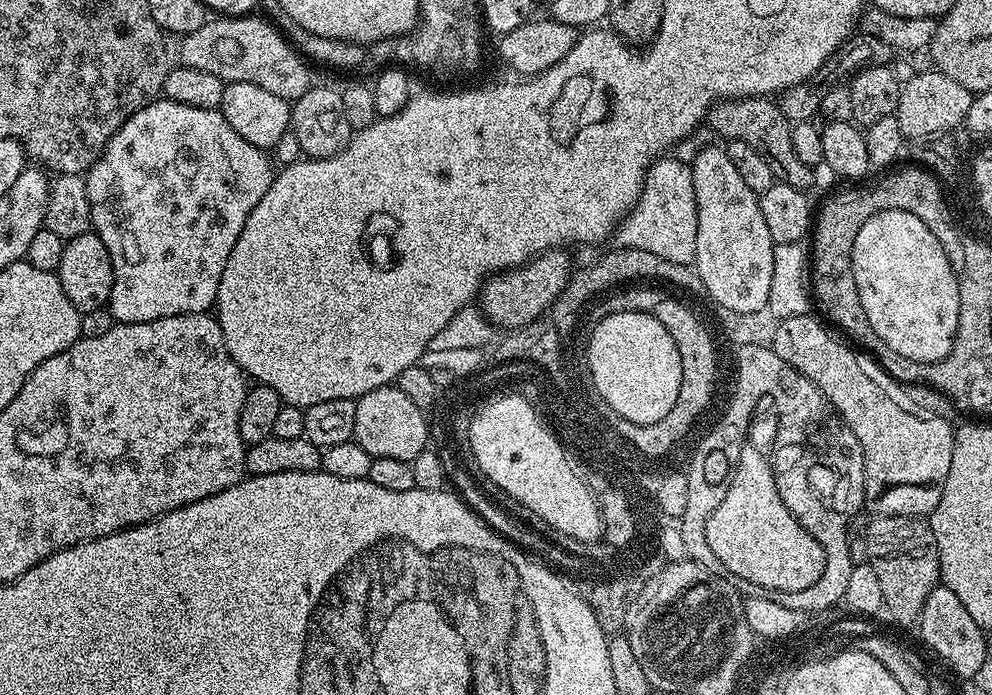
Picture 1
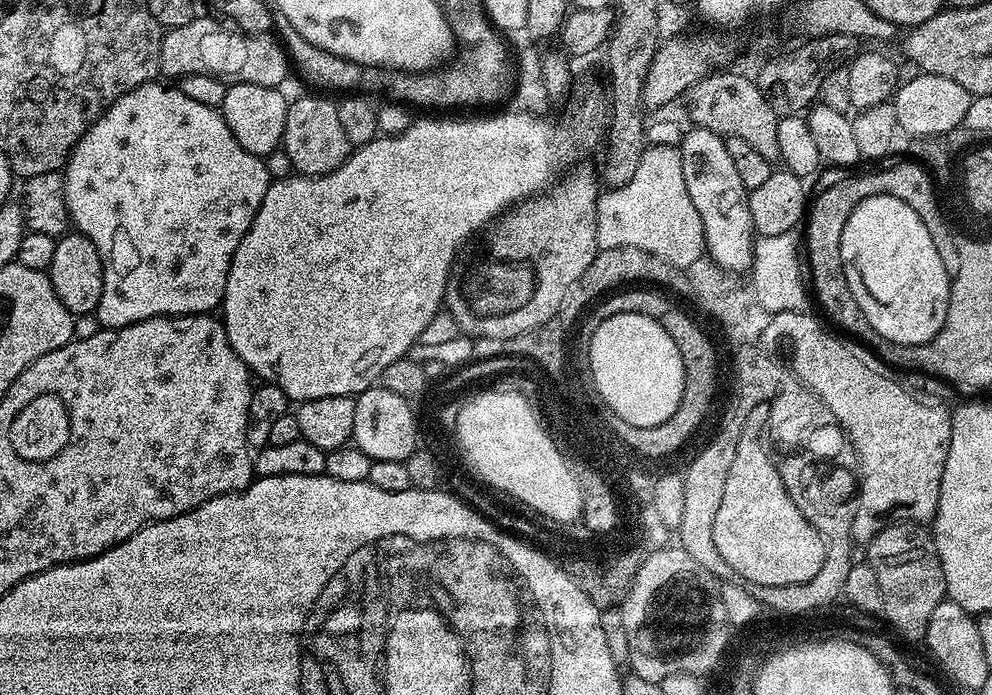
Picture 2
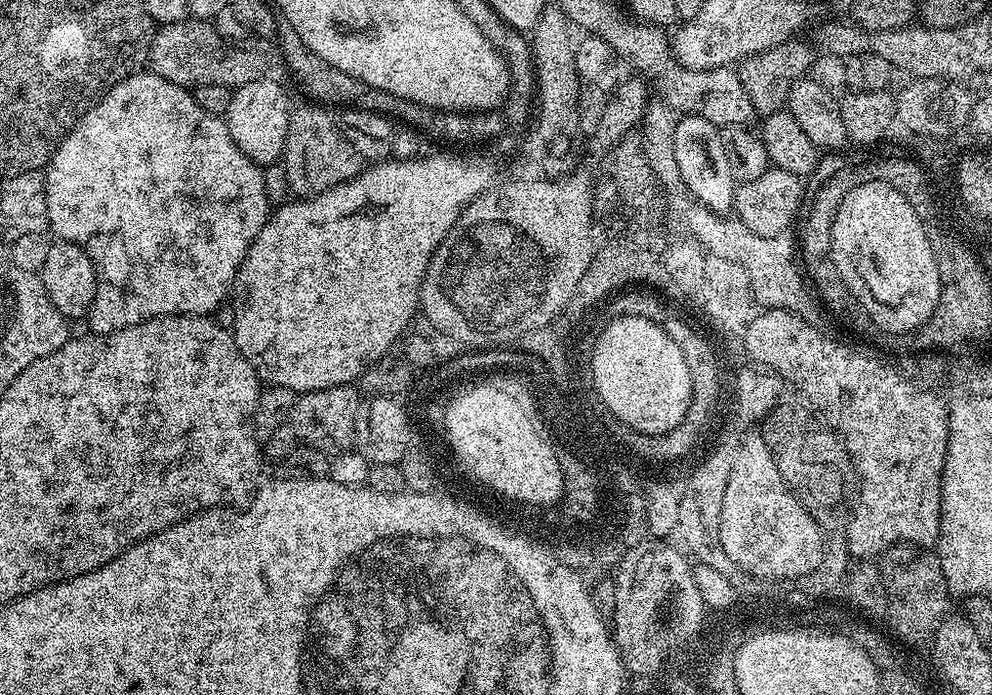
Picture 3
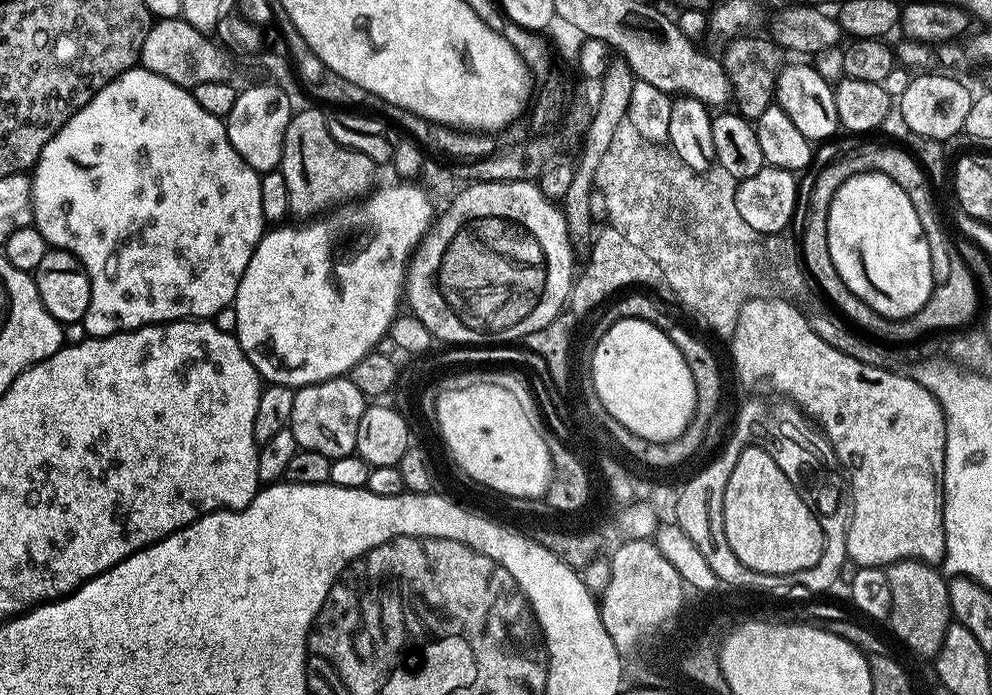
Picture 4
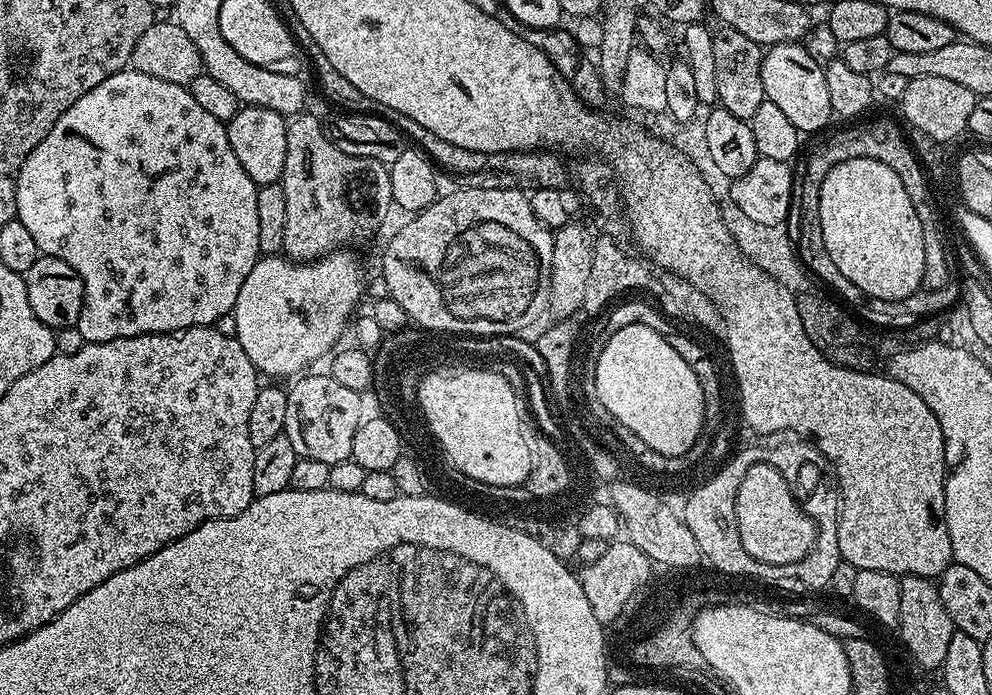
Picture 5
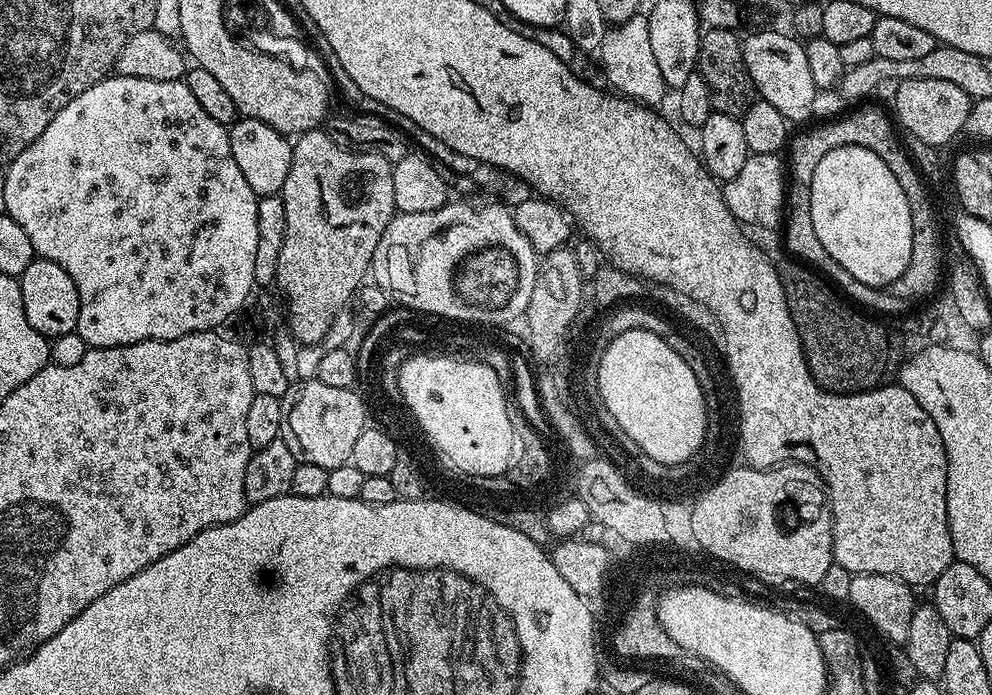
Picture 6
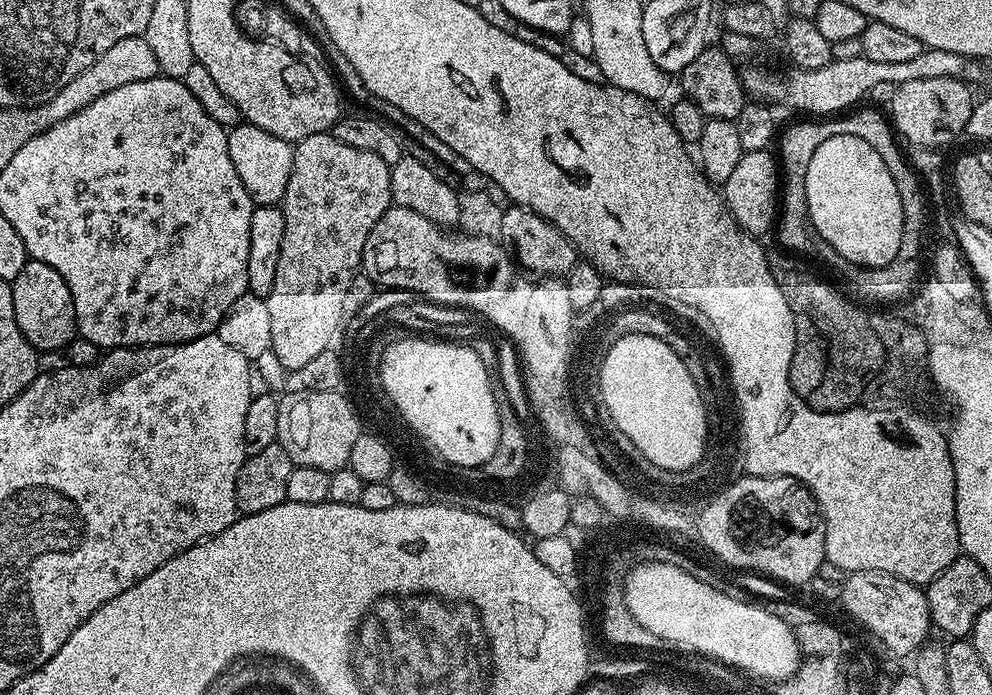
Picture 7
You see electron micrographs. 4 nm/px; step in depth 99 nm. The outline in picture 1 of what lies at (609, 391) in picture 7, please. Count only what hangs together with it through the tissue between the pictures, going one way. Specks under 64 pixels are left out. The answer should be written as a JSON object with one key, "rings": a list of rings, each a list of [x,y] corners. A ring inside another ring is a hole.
{"rings":[[[612,313],[591,325],[587,337],[588,370],[602,398],[623,418],[630,422],[648,424],[658,422],[670,414],[670,406],[678,399],[678,386],[682,386],[682,362],[674,338],[666,334],[666,326],[646,313]]]}

